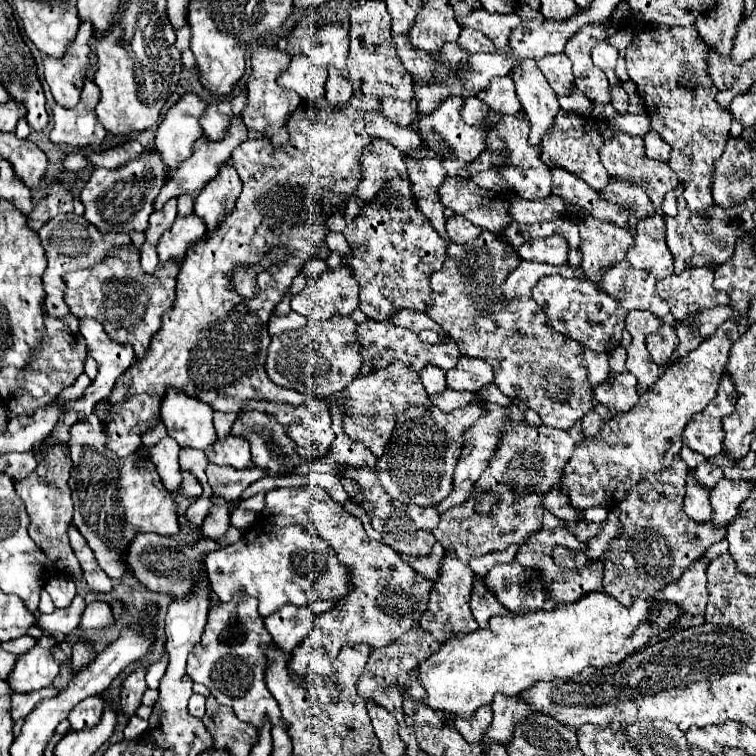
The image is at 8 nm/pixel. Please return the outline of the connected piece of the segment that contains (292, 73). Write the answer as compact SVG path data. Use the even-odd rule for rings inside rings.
M296 53L278 77L278 85L300 93L302 99L320 99L324 97L324 83L326 83L326 69L320 69L312 63L306 53Z

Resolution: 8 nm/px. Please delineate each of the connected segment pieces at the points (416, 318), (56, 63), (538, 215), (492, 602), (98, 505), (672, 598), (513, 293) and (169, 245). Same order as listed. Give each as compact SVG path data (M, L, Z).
M404 309L402 313L398 313L398 315L392 319L392 323L394 323L394 325L400 325L400 327L406 327L406 329L412 329L412 331L416 331L416 333L420 333L422 329L432 329L432 331L436 331L438 335L444 333L444 329L442 329L436 321L432 321L426 313L416 313L416 311L412 311L412 309Z
M84 21L62 59L44 57L44 79L62 107L72 107L80 101L84 73L90 63L90 39L92 23Z
M550 195L544 201L526 201L520 197L514 197L510 203L512 219L516 223L538 223L538 221L554 221L562 217L568 211L568 205L564 199Z
M474 575L474 583L472 583L472 597L470 597L470 607L474 613L474 619L478 621L480 627L488 625L488 619L500 611L504 611L504 605L500 605L500 601L496 599L496 595L486 587L484 579Z
M92 413L84 421L80 419L72 425L68 441L74 461L68 479L74 501L74 525L94 555L96 539L106 543L110 551L126 551L138 533L176 535L180 531L176 503L172 501L172 493L162 485L156 467L136 453L126 459L116 457L110 449L106 449L106 439L102 421L98 421L98 415Z
M700 557L700 561L696 561L696 565L690 565L678 581L668 583L666 589L662 589L668 593L664 599L684 607L686 611L680 623L676 623L674 631L704 623L704 611L706 611L706 601L708 601L706 569L708 569L708 563L704 561L704 557Z
M522 261L504 281L502 285L502 293L506 295L506 301L510 301L512 297L528 297L530 289L538 283L538 279L546 277L546 275L562 275L562 277L576 277L582 281L588 281L588 277L584 275L582 267L572 267L570 263L554 267L548 263L536 263L536 261Z
M194 213L188 217L176 217L174 225L166 229L158 243L160 261L166 263L172 257L184 257L188 247L206 233L206 223L200 221Z

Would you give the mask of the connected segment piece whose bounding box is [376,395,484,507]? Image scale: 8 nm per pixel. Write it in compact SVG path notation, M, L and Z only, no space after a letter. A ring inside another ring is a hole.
M482 395L468 407L442 413L436 405L410 405L404 413L396 415L396 427L392 431L384 457L376 463L376 473L386 493L402 501L404 505L436 507L452 493L452 473L462 449L462 435L482 413Z

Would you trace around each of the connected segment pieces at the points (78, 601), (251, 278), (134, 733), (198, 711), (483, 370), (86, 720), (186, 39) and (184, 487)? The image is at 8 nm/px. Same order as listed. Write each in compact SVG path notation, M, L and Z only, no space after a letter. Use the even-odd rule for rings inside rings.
M78 595L68 609L56 609L52 615L40 615L40 627L48 629L52 633L64 633L64 635L68 635L68 633L76 631L84 609L86 609L86 603Z
M258 265L250 267L250 269L240 269L234 275L234 287L240 295L244 297L252 297L254 295L254 285L256 285L256 273L258 273Z
M132 715L128 727L124 729L124 737L126 737L126 739L136 739L136 737L140 737L146 729L148 729L148 721L140 719L138 715Z
M192 695L190 697L190 703L188 703L188 711L192 717L198 717L202 719L204 717L204 703L206 703L206 697L204 695Z
M462 355L454 369L446 371L446 383L454 391L480 391L480 387L494 381L494 371L484 359Z
M100 695L86 697L68 713L68 721L70 721L72 729L92 727L92 725L96 725L96 721L100 721L102 709L104 709L104 699Z
M184 25L184 27L176 29L176 47L180 51L190 47L190 25Z
M182 471L182 485L180 485L178 493L182 493L184 497L200 497L202 485L198 483L198 479L190 471Z

